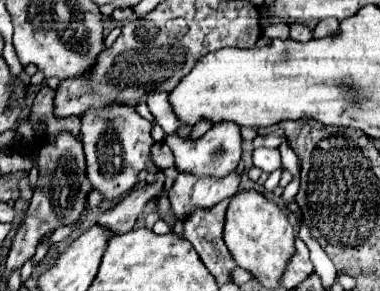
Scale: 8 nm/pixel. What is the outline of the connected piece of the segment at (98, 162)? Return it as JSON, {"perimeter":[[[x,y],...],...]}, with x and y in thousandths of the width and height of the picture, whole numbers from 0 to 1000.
{"perimeter":[[[316,357],[274,378],[226,378],[216,392],[226,612],[279,687],[316,687],[342,667],[363,625],[363,598],[384,577],[405,577],[395,543],[395,515],[405,502],[395,447],[400,426],[389,412],[379,412],[353,371]]]}

